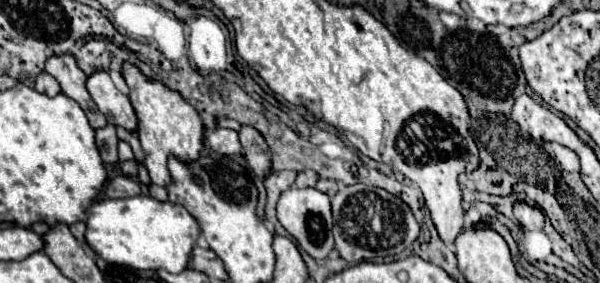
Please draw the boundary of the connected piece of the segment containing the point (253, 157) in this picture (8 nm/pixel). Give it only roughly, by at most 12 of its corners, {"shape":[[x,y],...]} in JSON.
{"shape":[[241,126],[239,140],[249,168],[271,170],[271,152],[259,130]]}

